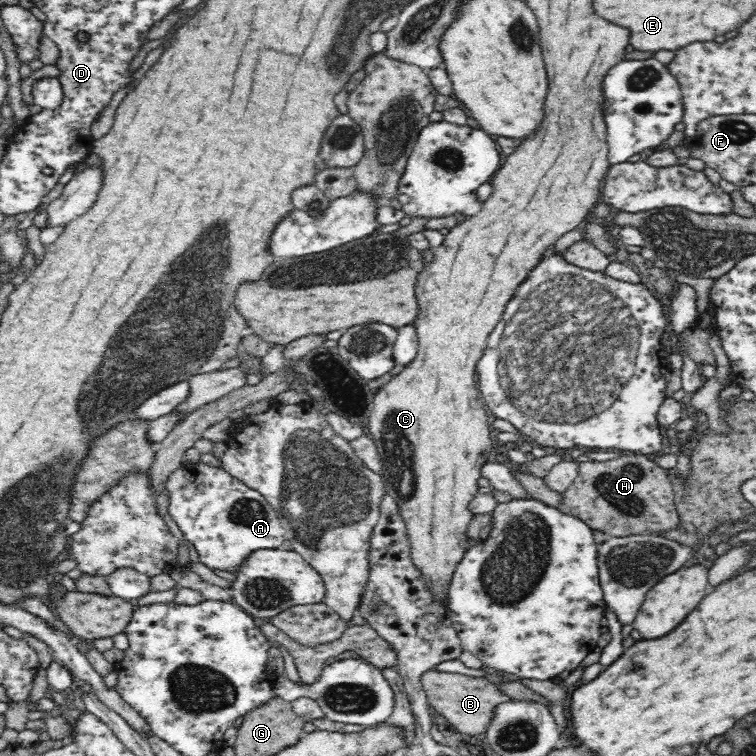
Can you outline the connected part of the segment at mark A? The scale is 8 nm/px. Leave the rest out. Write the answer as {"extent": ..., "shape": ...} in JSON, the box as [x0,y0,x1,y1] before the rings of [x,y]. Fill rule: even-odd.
{"extent":[164,461,285,580],"shape":[[[201,461],[180,464],[170,473],[164,488],[168,492],[168,514],[195,550],[198,560],[210,568],[213,575],[234,580],[254,552],[280,549],[284,544],[285,527],[277,510],[260,492],[221,466],[210,466]]]}

